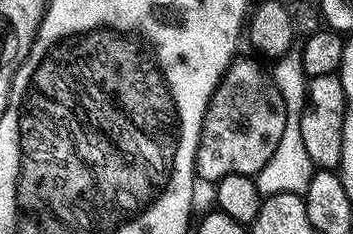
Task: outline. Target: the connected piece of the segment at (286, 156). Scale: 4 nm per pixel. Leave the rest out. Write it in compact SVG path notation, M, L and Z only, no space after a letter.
M293 46L284 55L277 58L271 68L275 86L279 89L281 96L283 96L283 102L285 102L286 114L284 129L281 131L277 147L262 170L255 176L257 189L263 196L275 193L295 193L303 196L315 171L313 163L307 155L307 150L304 149L299 125L299 122L302 121L302 111L305 109L306 86L308 84L308 75L304 70L302 56L302 49Z

